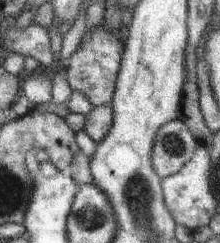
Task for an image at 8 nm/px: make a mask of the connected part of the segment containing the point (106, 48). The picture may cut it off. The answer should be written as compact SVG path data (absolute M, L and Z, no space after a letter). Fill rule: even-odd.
M104 24L84 35L81 44L66 62L66 80L73 92L82 93L93 107L110 107L113 103L113 90L121 65L124 46L118 34L106 29Z

